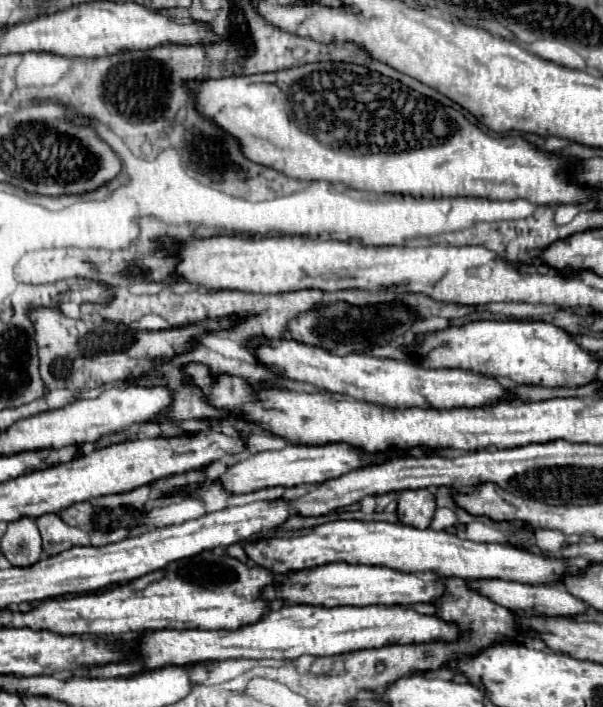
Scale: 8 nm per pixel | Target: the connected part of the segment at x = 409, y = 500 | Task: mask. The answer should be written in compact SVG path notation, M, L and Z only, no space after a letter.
M428 489L400 491L398 495L398 521L410 527L428 527L434 515L436 503Z

